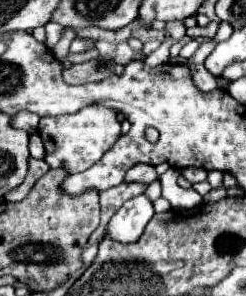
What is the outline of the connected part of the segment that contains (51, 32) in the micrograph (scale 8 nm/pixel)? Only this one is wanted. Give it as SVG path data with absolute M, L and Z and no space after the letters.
M49 21L47 25L45 25L45 29L47 29L47 41L45 41L45 45L49 47L49 49L53 49L57 43L59 43L59 39L61 39L61 35L63 35L63 25L57 25L57 23L53 23L53 21Z

